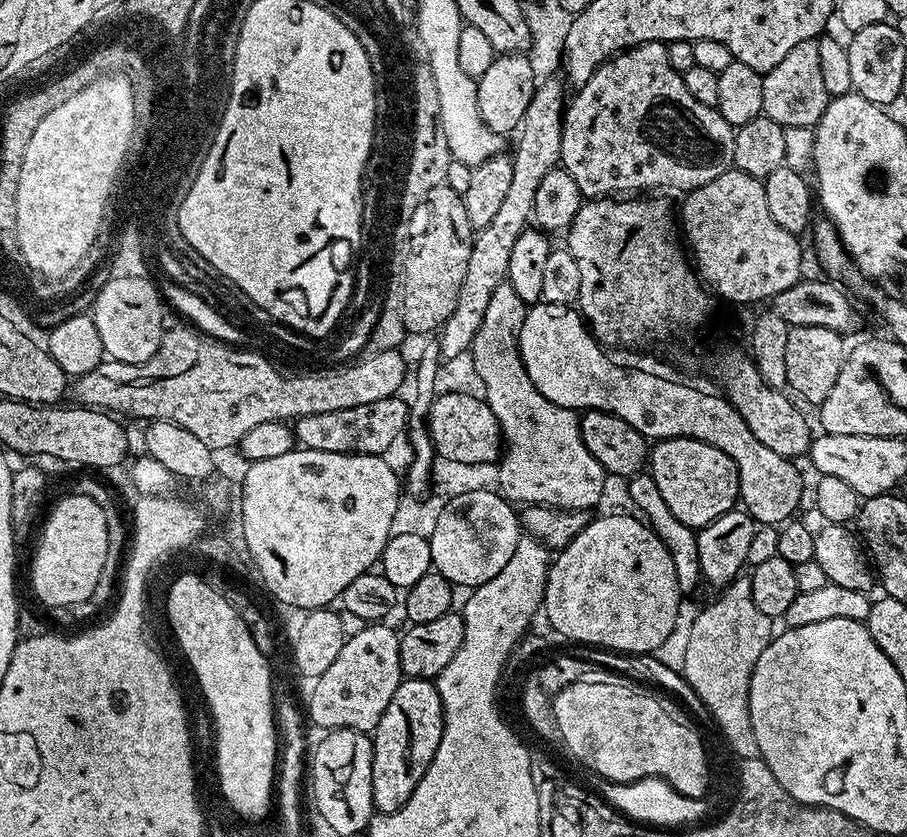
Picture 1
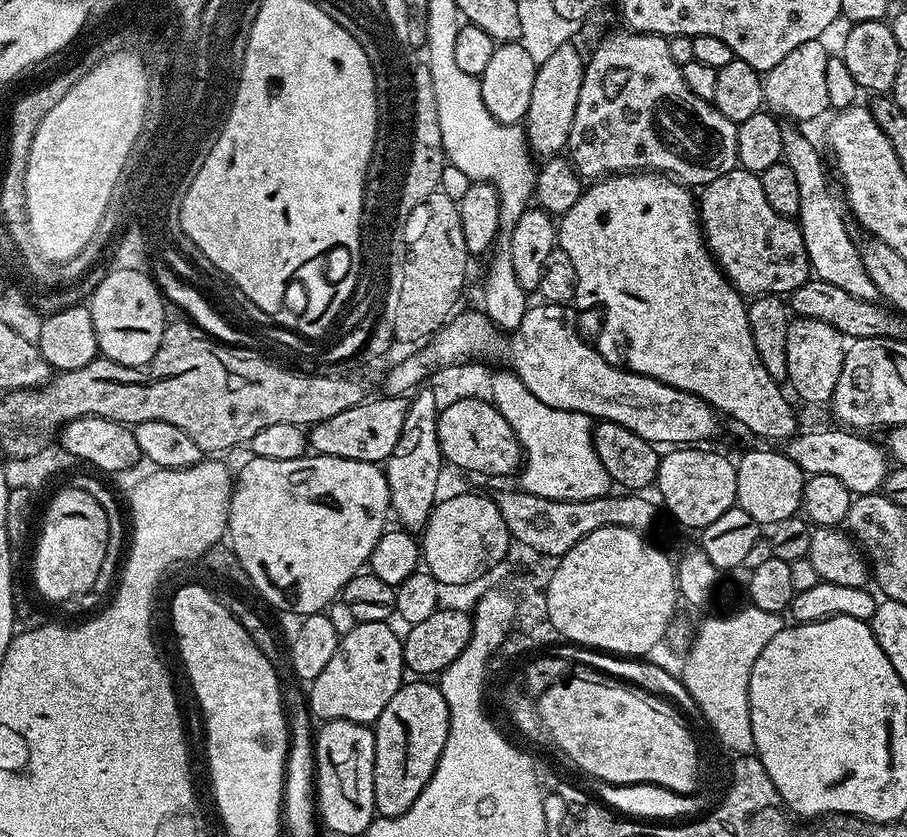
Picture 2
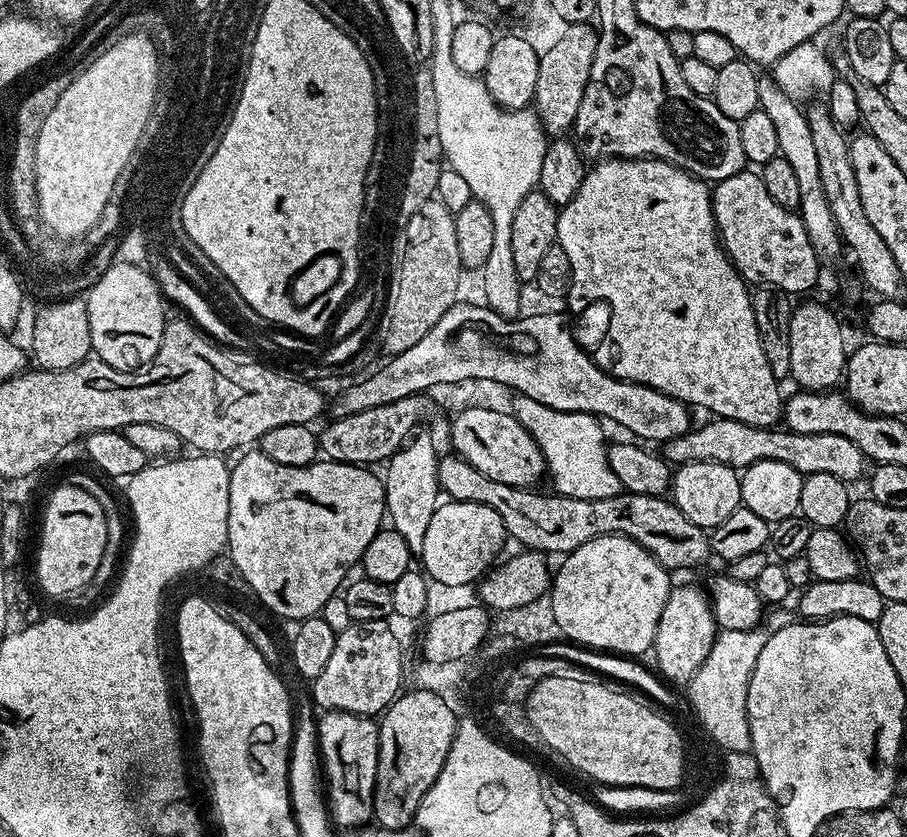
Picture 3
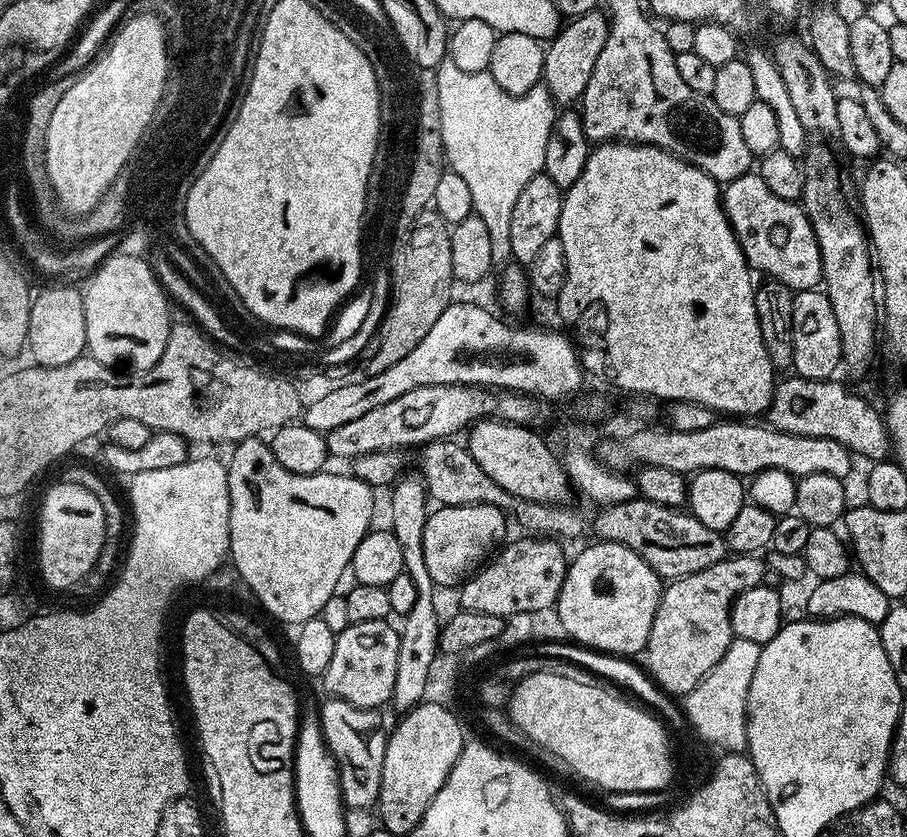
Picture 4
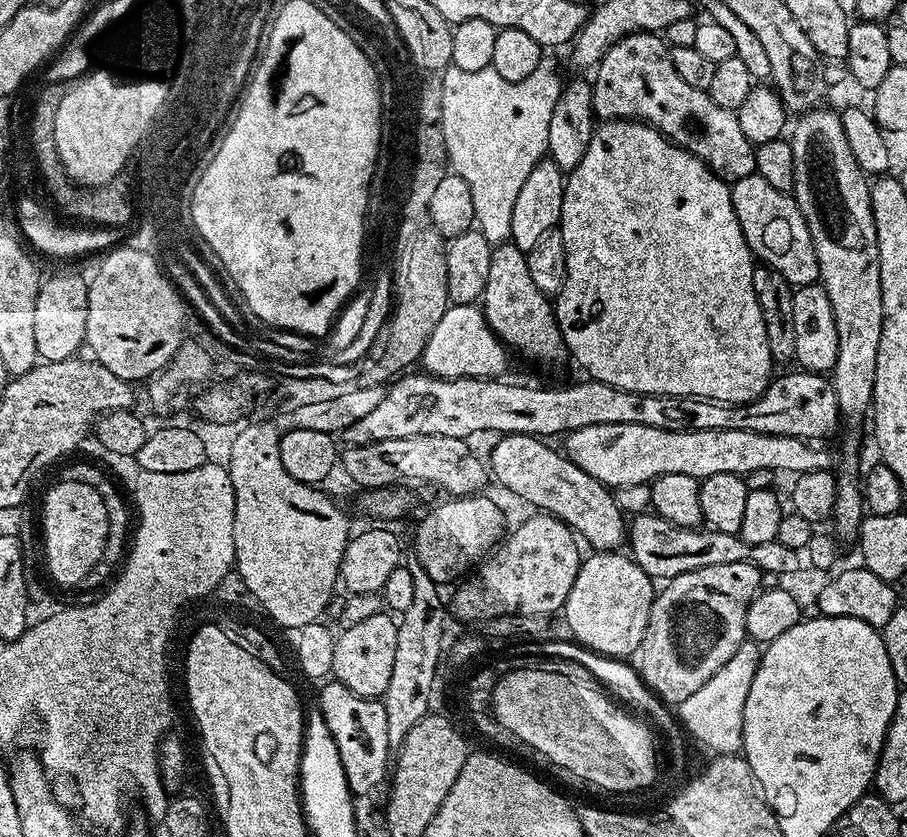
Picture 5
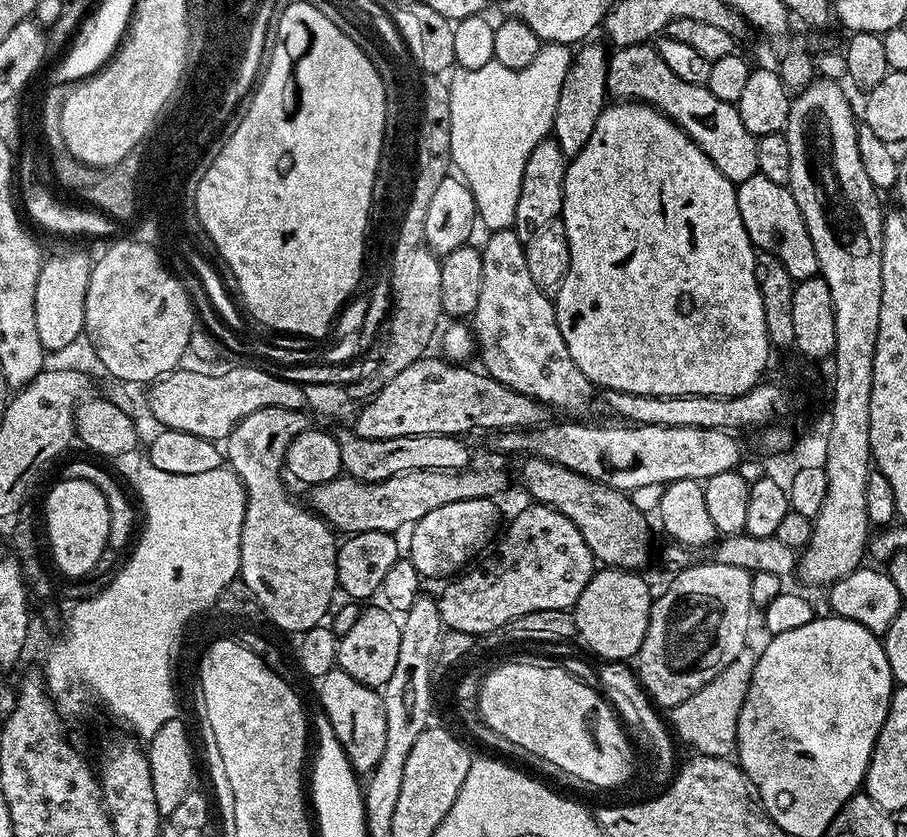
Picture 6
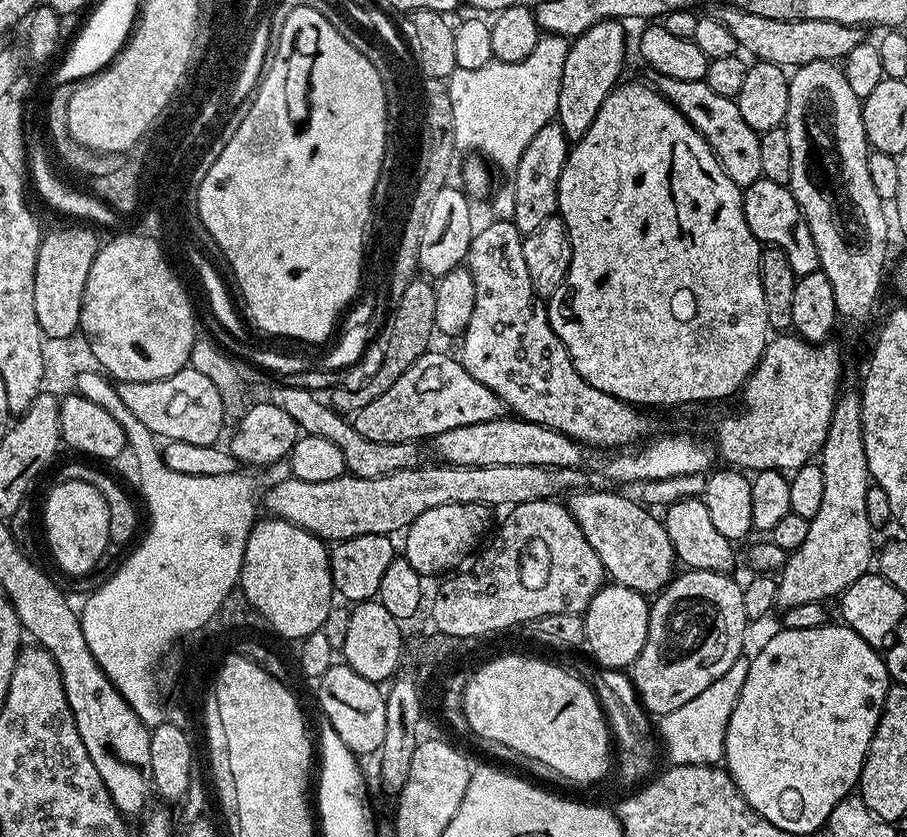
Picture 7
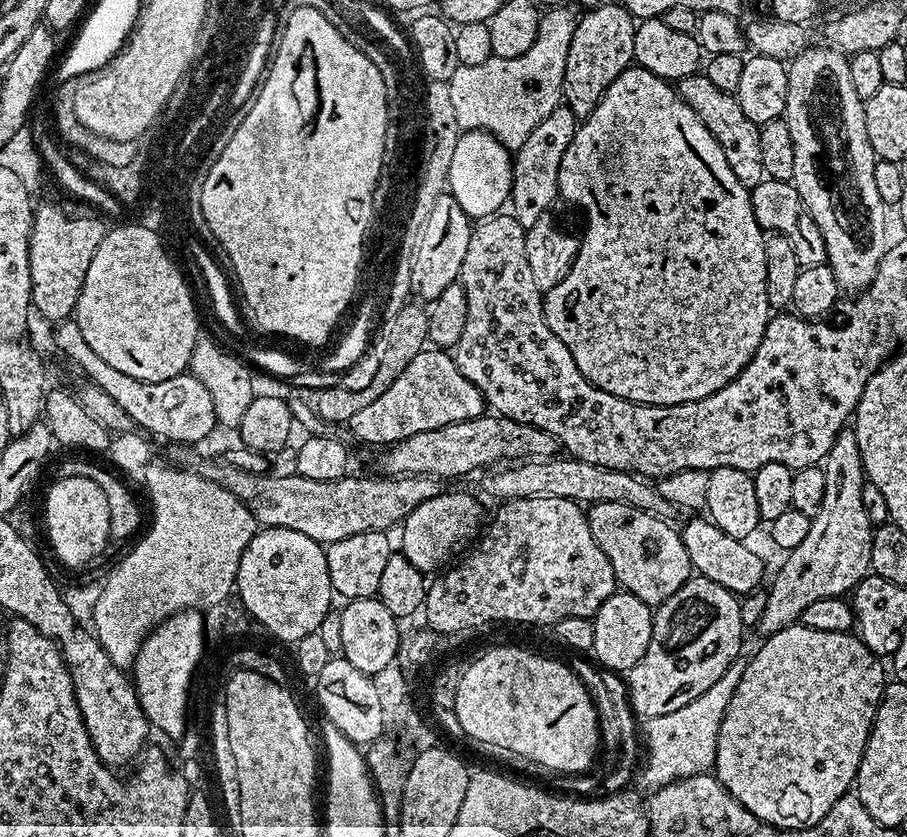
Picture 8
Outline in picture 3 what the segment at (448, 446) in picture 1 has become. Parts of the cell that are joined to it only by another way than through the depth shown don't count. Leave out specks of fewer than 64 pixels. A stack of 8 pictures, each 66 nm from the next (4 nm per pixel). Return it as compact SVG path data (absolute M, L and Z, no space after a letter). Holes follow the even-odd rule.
M475 406L467 407L452 420L451 451L455 455L470 462L474 470L482 470L486 478L494 478L494 482L506 482L506 486L532 488L535 480L545 479L546 461L542 450L516 416Z

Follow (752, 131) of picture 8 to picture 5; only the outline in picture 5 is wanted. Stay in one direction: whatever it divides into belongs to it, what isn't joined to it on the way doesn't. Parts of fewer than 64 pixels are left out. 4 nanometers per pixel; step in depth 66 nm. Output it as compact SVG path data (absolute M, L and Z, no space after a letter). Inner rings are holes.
M635 32L606 50L591 77L594 110L601 121L635 120L651 124L677 148L684 148L725 182L753 175L756 149L742 134L735 112L718 106L707 92L689 86L674 70L672 48L663 35Z

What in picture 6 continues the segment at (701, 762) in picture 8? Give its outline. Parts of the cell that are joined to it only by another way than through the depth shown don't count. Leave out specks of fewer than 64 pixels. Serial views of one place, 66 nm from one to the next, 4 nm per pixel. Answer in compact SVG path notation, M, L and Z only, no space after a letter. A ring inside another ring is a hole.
M745 646L738 658L726 666L726 670L702 686L702 690L690 694L686 702L670 709L670 728L681 745L689 744L690 747L697 748L695 751L702 756L728 758L735 753L738 714L742 714L742 702L746 702L750 678L754 678L757 655L755 647L752 649L752 646Z

